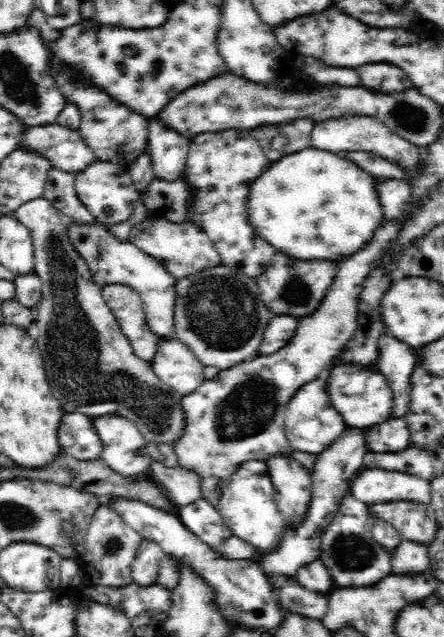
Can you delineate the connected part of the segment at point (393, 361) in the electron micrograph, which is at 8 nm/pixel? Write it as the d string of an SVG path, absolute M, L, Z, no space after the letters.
M383 333L378 345L380 351L373 369L388 379L394 391L392 417L404 417L411 399L410 379L419 365L417 350L412 351L412 346L400 343L388 333Z

